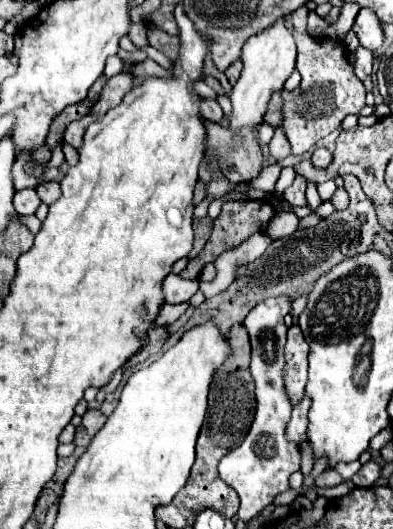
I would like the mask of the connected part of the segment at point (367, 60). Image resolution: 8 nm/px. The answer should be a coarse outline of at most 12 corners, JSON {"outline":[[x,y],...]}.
{"outline":[[355,50],[355,76],[373,90],[373,52]]}

